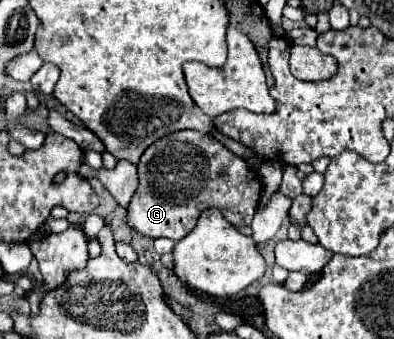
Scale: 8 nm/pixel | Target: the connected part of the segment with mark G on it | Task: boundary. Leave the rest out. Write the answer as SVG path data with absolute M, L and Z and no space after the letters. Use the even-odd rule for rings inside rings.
M179 130L157 140L143 152L137 168L139 188L127 206L125 220L135 232L149 238L169 238L173 242L185 238L207 208L221 210L233 226L249 226L261 198L257 172L221 142L197 130ZM223 164L229 168L227 178L217 174Z

